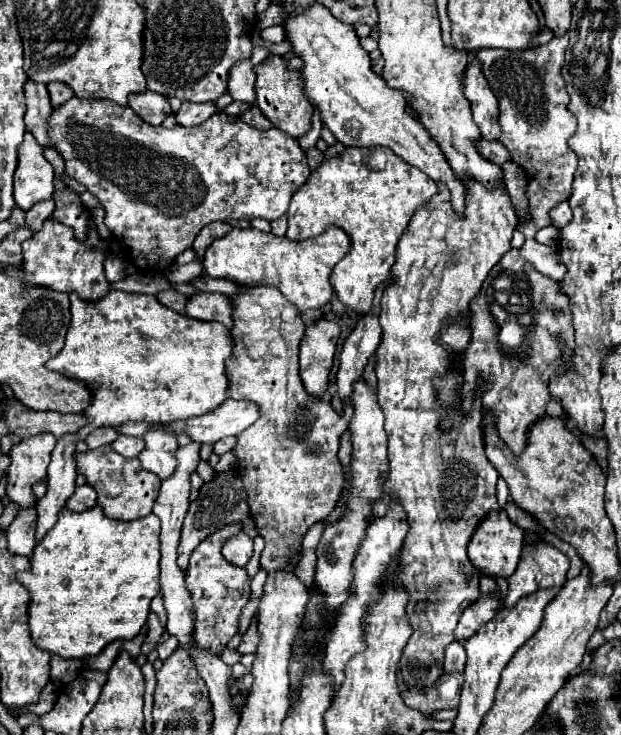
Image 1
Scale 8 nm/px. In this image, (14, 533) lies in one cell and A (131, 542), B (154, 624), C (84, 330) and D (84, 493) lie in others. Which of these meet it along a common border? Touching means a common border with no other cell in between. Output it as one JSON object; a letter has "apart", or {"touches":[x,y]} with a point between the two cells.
{"A":{"touches":[33,548]},"B":"apart","C":{"touches":[36,522]},"D":"apart"}

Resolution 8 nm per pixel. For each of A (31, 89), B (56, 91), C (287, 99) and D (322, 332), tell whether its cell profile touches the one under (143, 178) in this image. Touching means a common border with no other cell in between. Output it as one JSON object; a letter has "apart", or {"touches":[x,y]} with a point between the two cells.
{"A":{"touches":[46,127]},"B":{"touches":[63,102]},"C":{"touches":[284,132]},"D":"apart"}

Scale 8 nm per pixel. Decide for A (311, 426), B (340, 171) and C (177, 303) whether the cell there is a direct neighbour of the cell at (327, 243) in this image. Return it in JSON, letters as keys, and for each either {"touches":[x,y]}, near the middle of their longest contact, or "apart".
{"A":{"touches":[278,290]},"B":{"touches":[339,260]},"C":"apart"}

